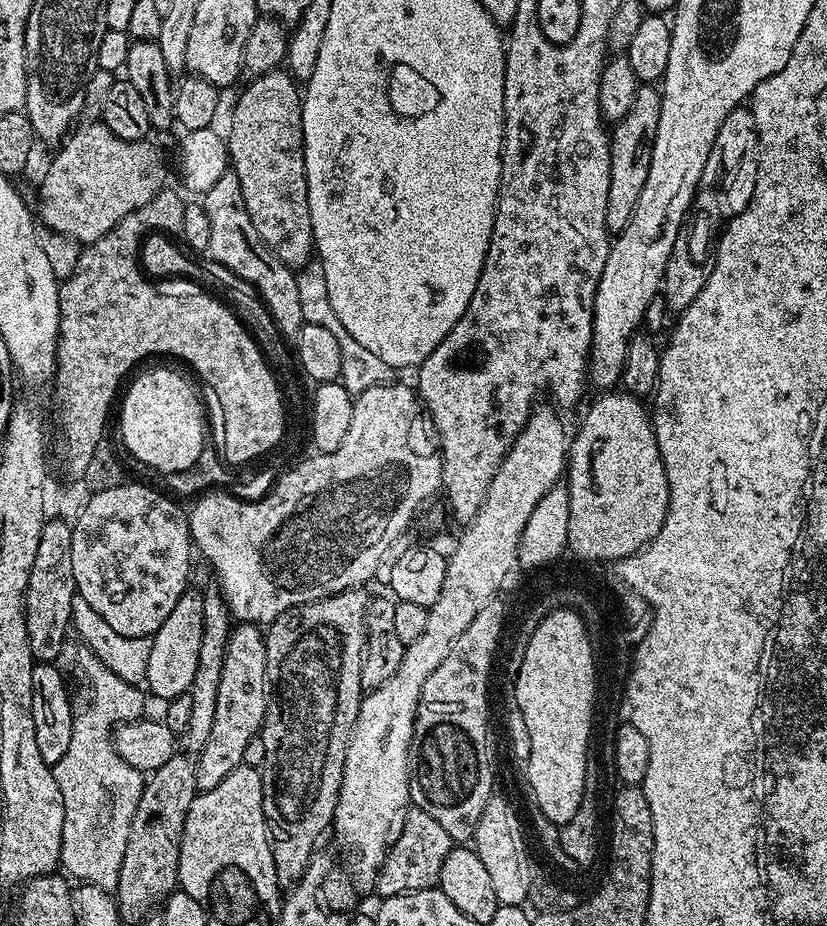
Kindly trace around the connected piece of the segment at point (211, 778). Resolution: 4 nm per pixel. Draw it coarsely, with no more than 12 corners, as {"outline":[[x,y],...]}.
{"outline":[[265,633],[228,639],[198,789],[244,764],[270,703]]}

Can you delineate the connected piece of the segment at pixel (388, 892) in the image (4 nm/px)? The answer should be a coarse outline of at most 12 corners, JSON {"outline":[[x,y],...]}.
{"outline":[[409,807],[377,897],[437,887],[454,841]]}

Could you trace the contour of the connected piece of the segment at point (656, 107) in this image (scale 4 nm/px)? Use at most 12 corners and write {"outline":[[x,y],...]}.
{"outline":[[637,87],[611,129],[609,233],[630,222],[642,194],[659,87]]}

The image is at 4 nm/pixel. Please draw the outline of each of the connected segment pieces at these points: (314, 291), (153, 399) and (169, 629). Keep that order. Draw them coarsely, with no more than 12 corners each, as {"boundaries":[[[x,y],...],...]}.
{"boundaries":[[[318,266],[299,269],[305,324],[334,334],[342,356],[339,384],[352,397],[393,379],[338,322]],[[172,368],[123,393],[120,436],[163,474],[206,446],[204,408]],[[189,590],[150,638],[147,691],[189,691],[202,646],[204,592]]]}

